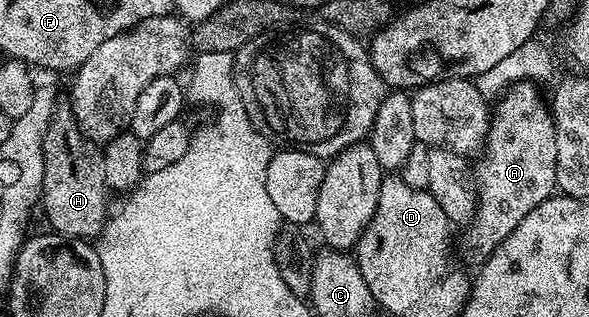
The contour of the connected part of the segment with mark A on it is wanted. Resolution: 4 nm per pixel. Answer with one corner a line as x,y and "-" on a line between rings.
517,81
505,91
505,96
492,108
489,120
489,133
485,139
483,154
475,163
475,182
477,184
477,211
473,220
464,228
465,236
461,239
461,255
469,263
480,265
488,259
490,253
501,244
545,199
557,191
555,177
555,125
550,104
537,92
536,82

